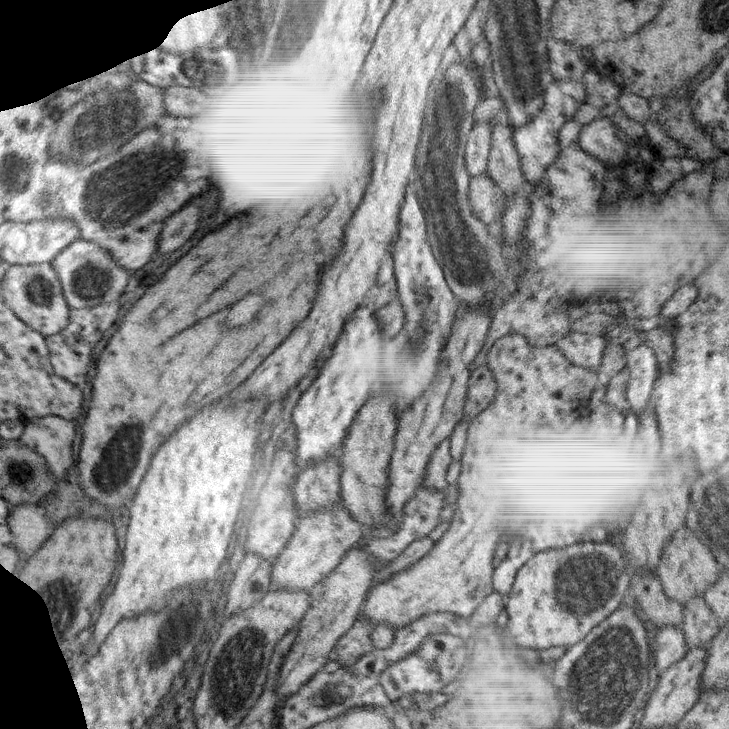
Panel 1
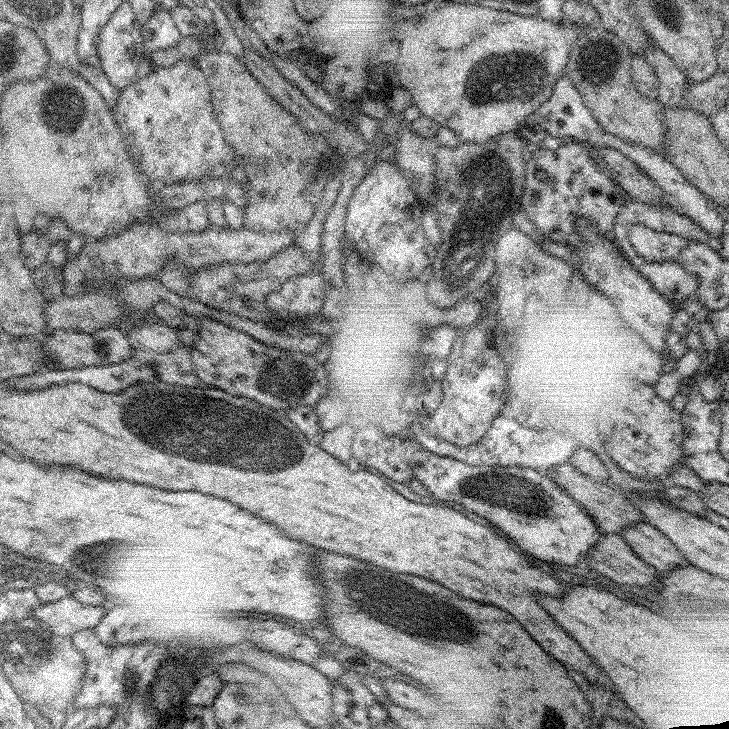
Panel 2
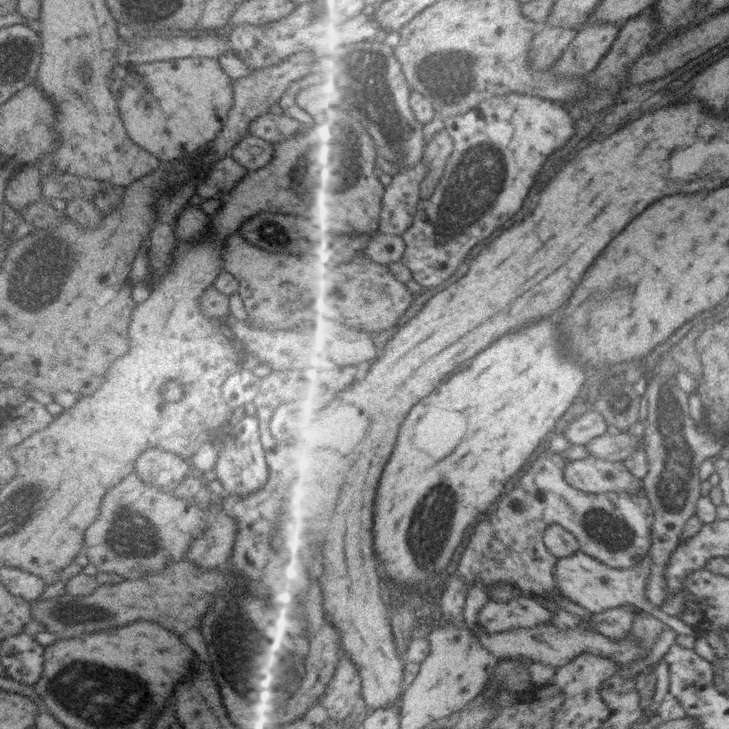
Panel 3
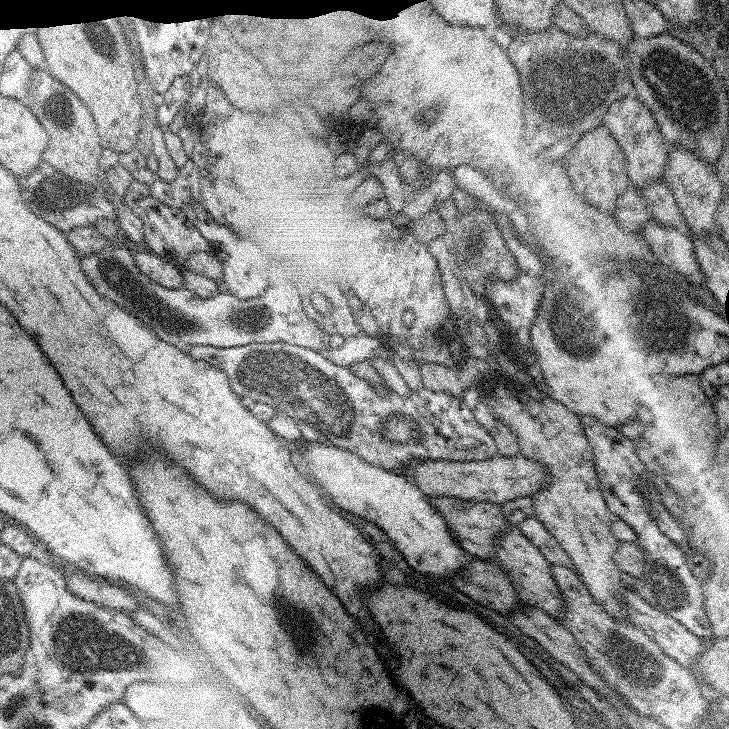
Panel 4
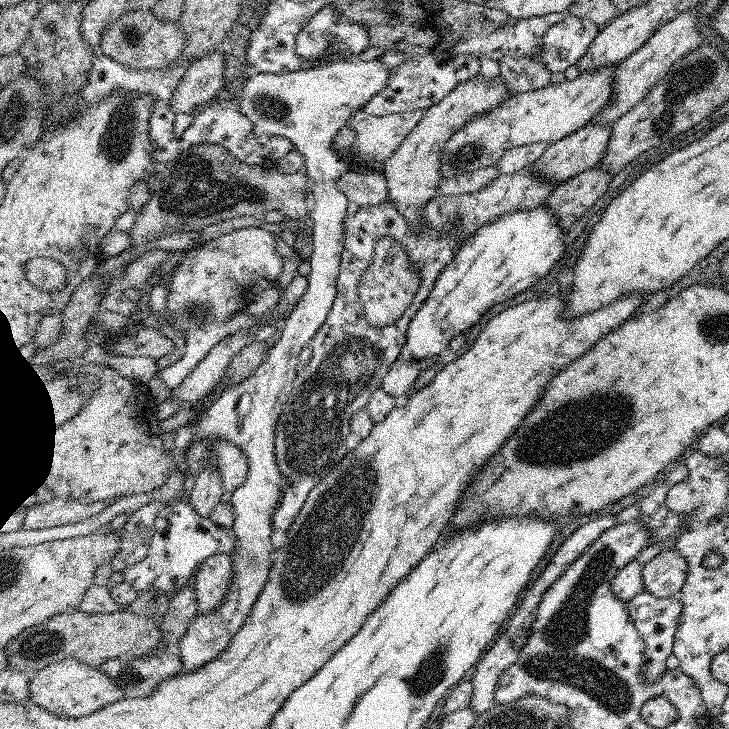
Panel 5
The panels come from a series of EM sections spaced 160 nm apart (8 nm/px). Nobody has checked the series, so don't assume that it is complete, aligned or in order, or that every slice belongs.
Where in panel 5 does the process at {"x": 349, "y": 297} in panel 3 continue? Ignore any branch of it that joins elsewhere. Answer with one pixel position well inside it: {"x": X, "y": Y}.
{"x": 401, "y": 378}

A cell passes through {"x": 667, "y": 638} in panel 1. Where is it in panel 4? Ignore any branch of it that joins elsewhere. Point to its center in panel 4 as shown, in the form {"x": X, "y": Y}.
{"x": 675, "y": 250}

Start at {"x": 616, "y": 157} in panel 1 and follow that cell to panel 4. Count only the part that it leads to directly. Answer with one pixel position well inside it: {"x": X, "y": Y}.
{"x": 167, "y": 169}

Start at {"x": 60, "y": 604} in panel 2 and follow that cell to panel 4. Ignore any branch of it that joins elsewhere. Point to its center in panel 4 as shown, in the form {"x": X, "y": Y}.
{"x": 100, "y": 592}

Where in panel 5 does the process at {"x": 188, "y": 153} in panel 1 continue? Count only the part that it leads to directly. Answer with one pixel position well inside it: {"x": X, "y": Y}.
{"x": 580, "y": 649}

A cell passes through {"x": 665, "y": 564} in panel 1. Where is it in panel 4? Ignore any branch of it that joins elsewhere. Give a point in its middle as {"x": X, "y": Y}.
{"x": 595, "y": 165}

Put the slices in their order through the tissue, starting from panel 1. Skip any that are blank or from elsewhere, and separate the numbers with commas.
1, 4, 5, 2, 3

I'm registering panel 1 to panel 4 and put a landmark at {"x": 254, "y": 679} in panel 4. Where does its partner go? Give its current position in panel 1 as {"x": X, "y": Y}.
{"x": 138, "y": 331}

